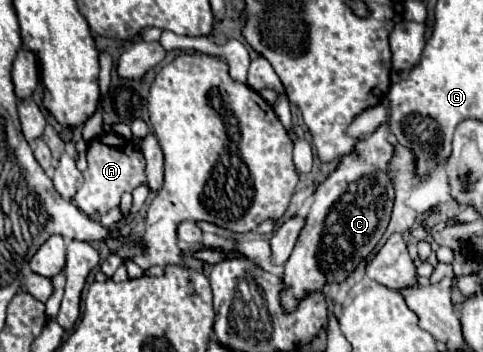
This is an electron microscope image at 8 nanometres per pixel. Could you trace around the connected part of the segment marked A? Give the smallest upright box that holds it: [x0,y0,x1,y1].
[75,133,145,215]

